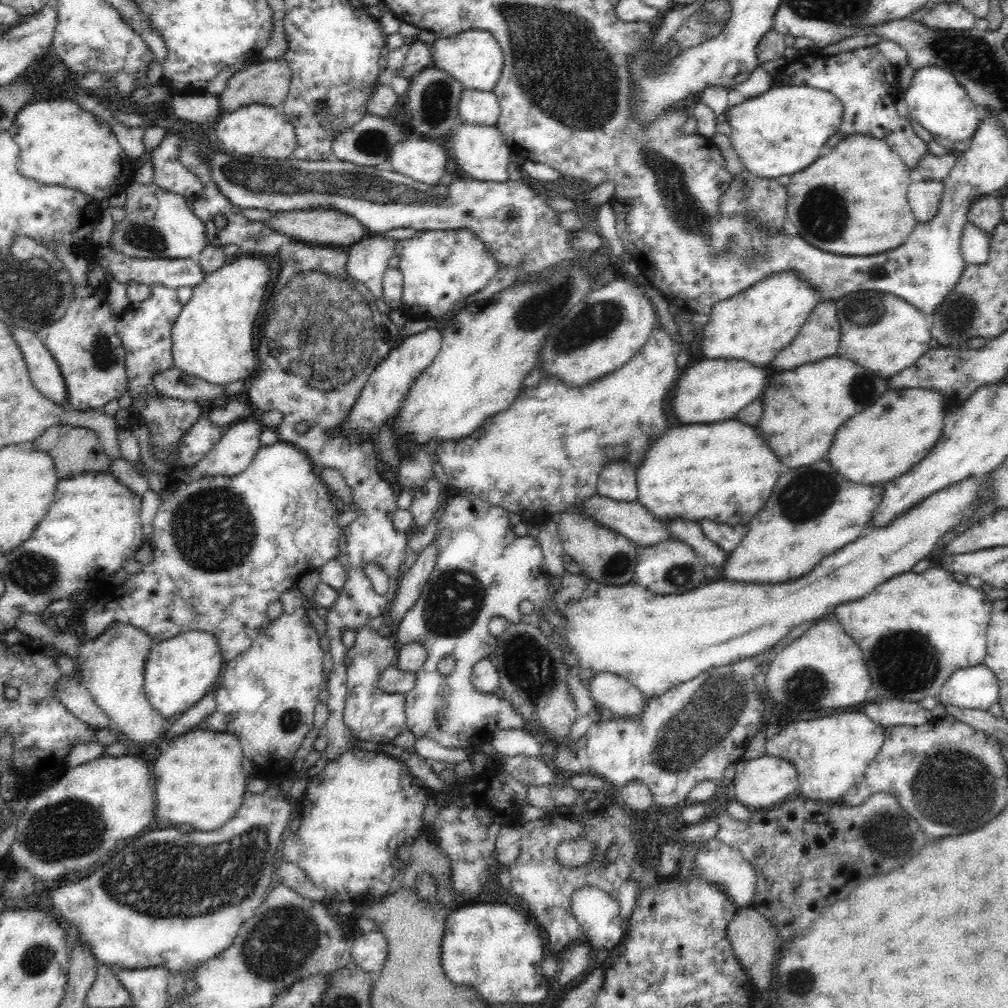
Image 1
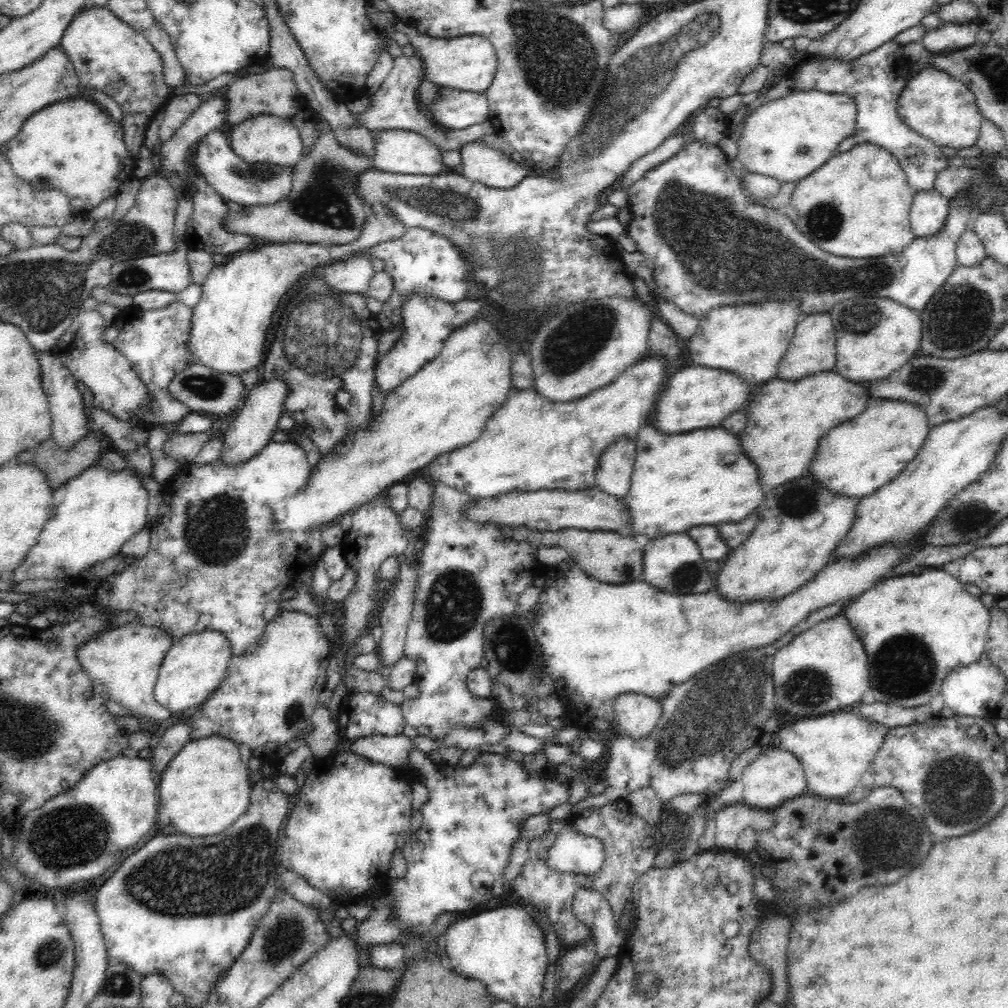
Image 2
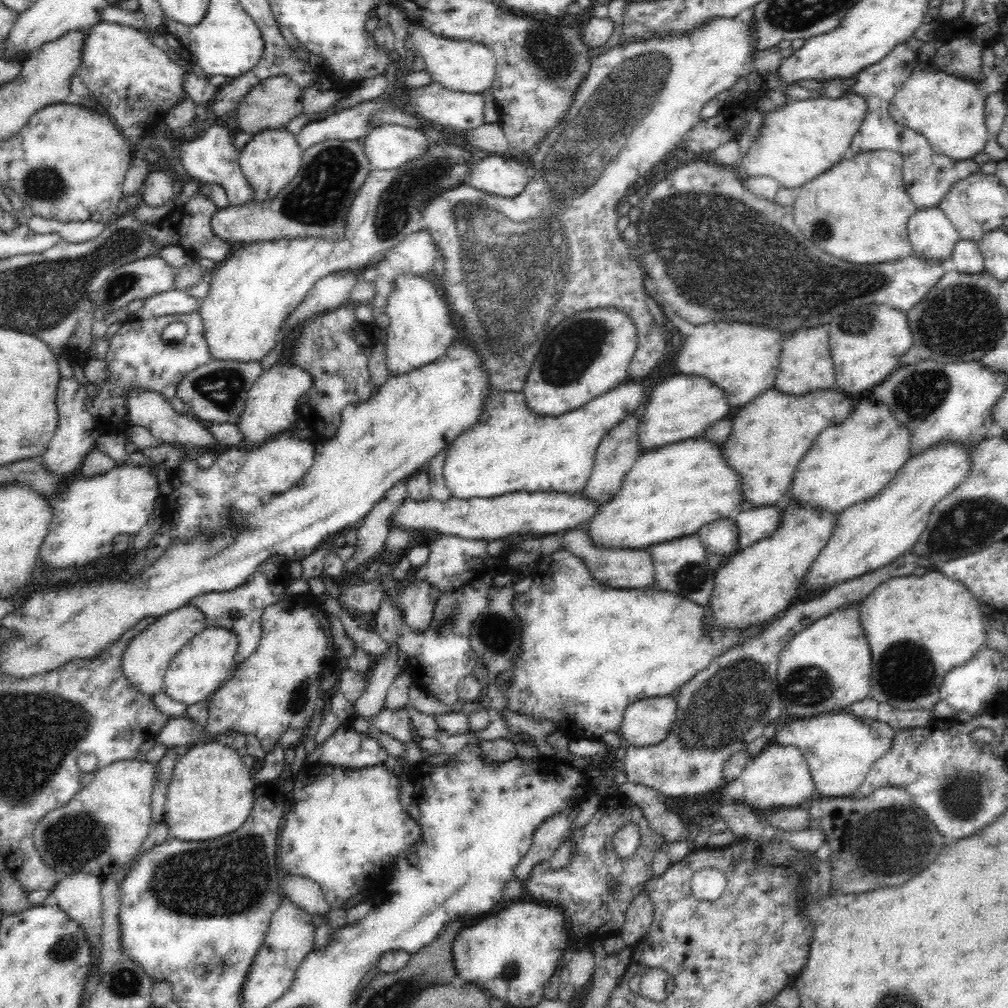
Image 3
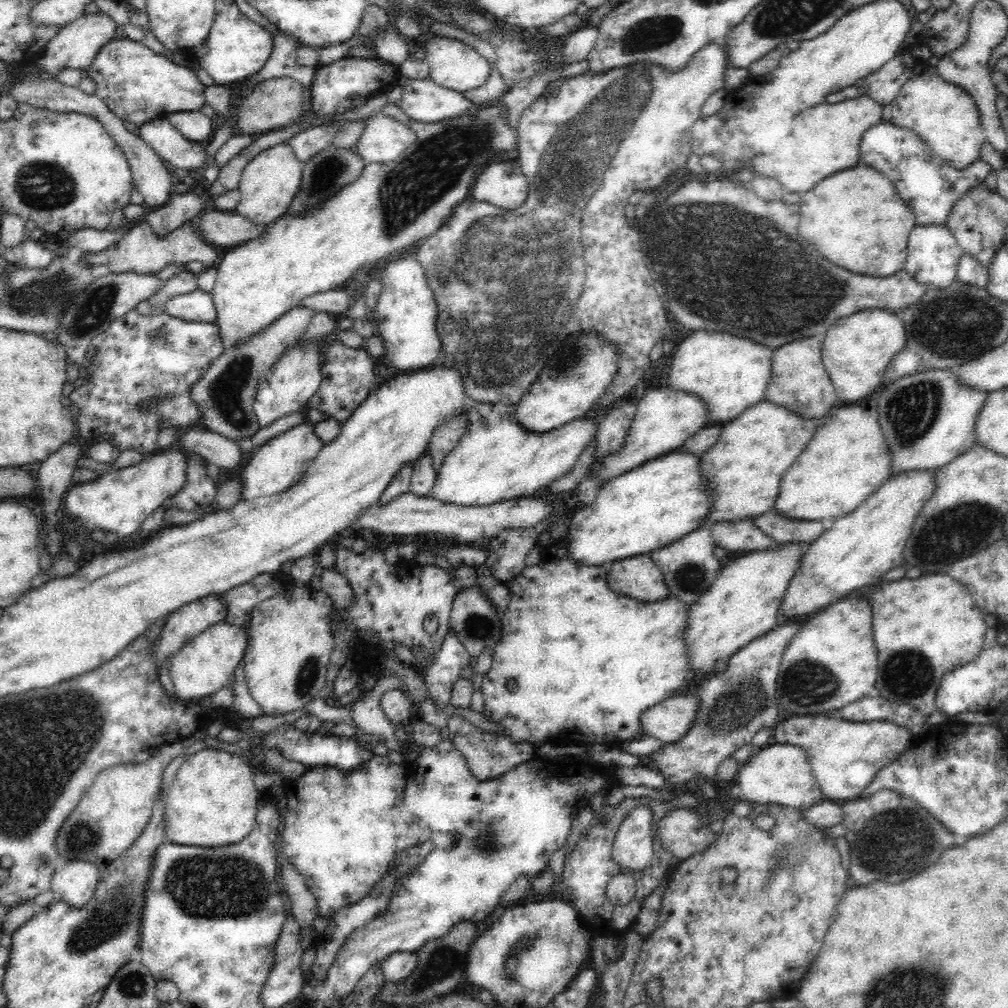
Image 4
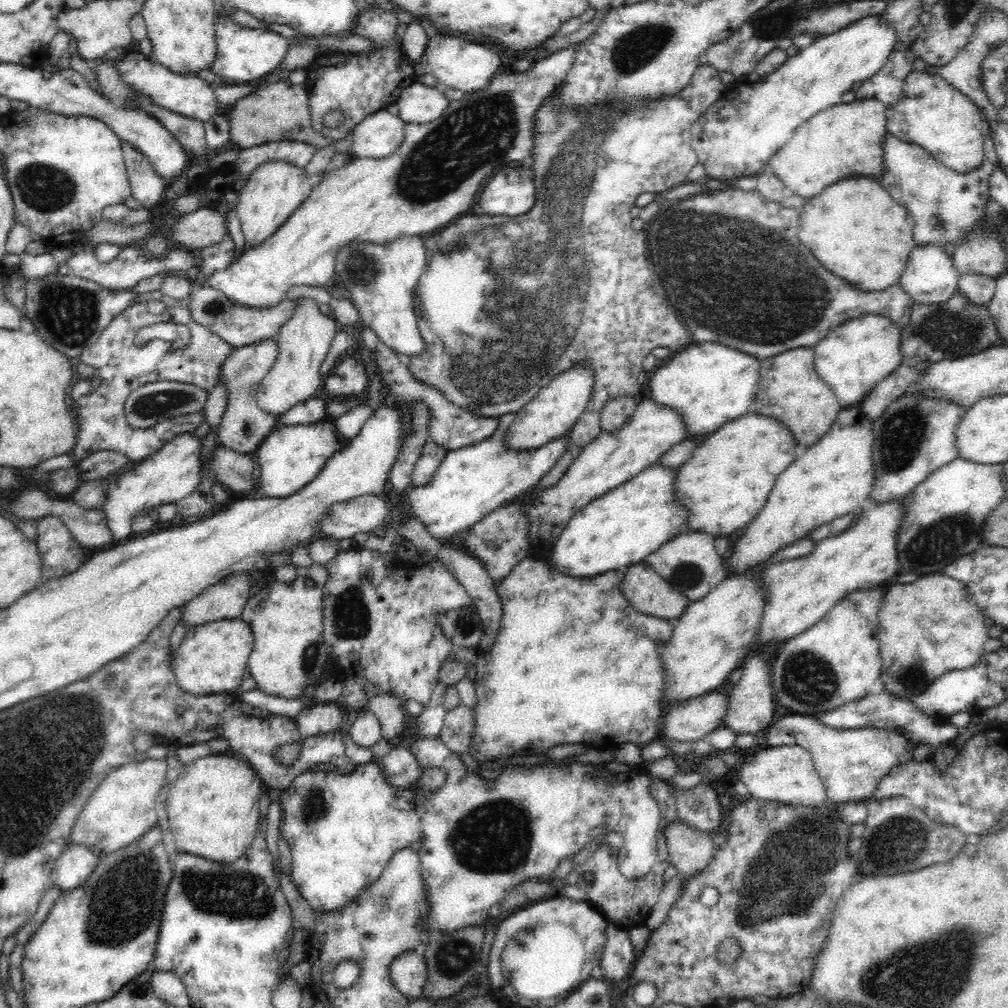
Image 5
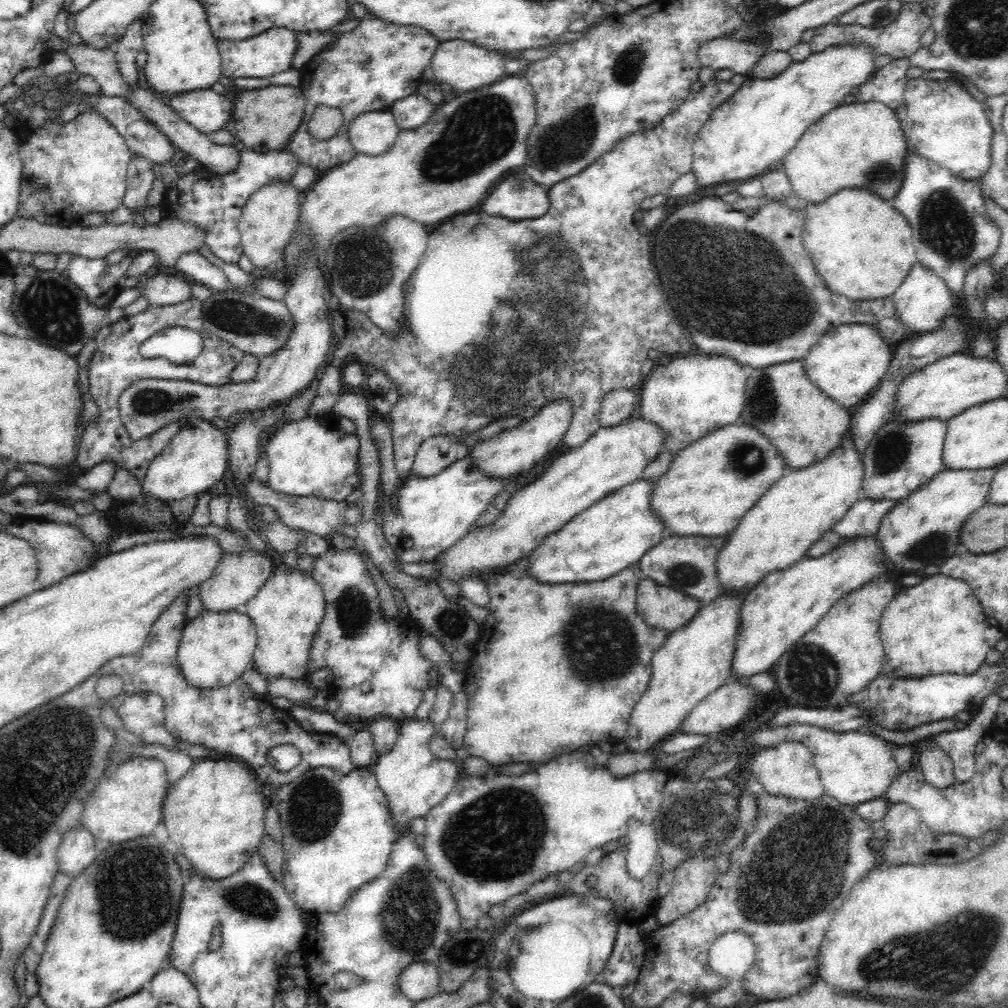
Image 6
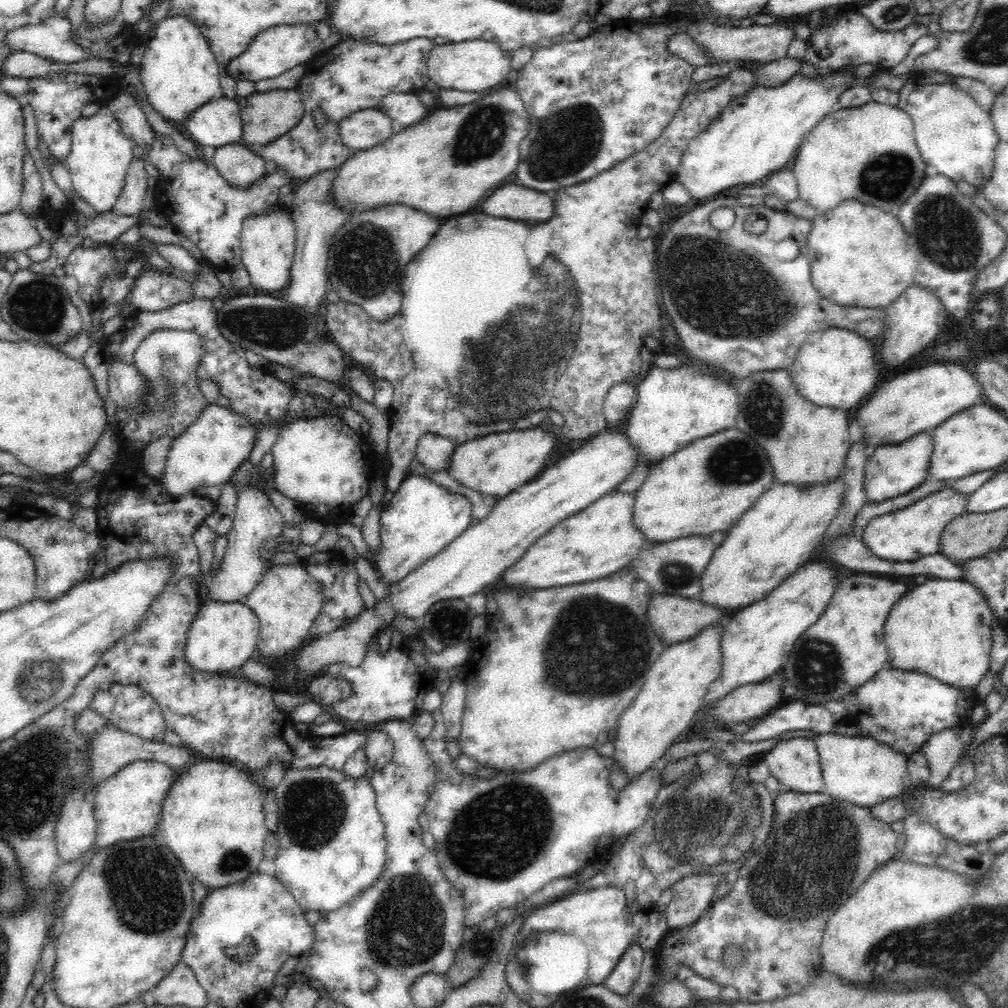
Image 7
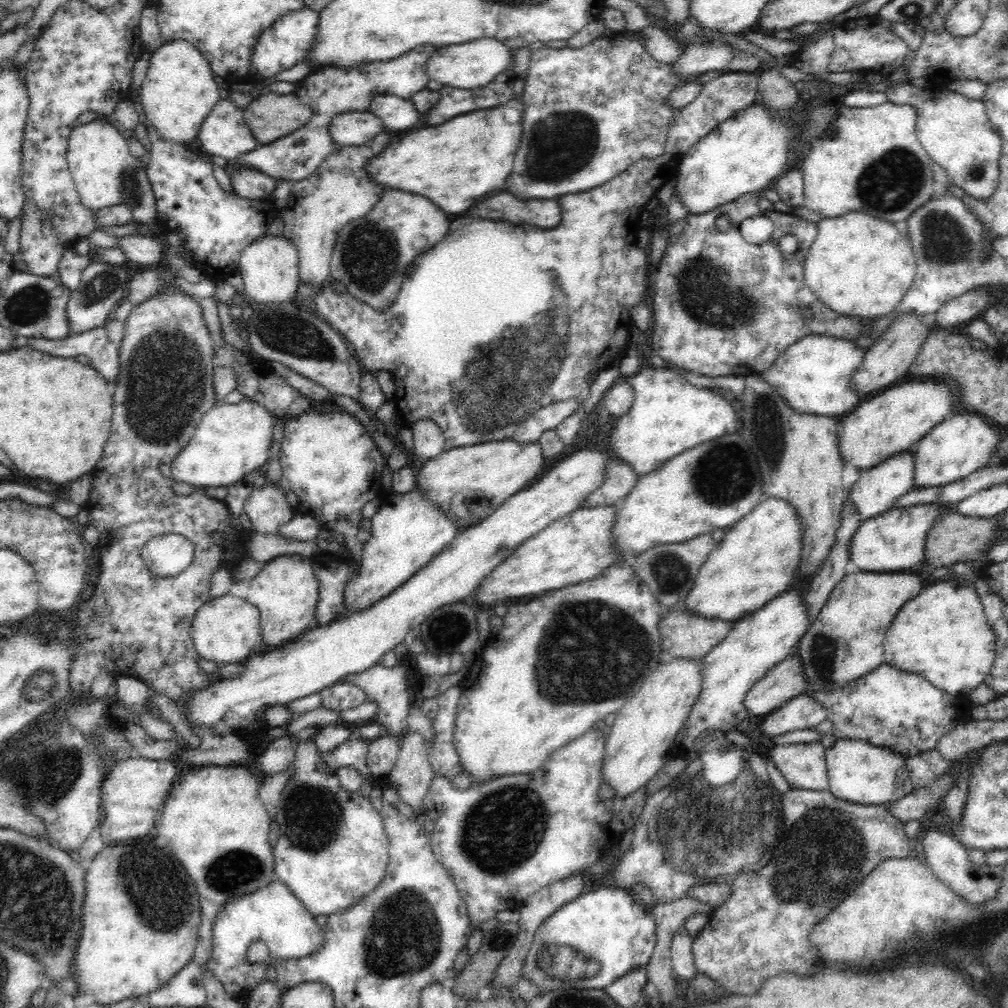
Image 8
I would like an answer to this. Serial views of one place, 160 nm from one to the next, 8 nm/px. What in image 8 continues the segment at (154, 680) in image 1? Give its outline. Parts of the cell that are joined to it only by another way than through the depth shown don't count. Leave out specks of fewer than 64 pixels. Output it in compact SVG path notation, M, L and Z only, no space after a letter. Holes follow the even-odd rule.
M232 594L211 598L197 610L191 624L191 637L199 658L219 665L238 663L248 658L261 636L260 611L247 599Z

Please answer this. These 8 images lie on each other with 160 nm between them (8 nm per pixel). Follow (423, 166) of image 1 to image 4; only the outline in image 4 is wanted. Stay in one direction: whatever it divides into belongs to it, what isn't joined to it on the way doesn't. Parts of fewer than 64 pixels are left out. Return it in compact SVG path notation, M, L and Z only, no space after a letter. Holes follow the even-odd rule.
M391 116L369 117L354 150L366 163L394 162L416 140L416 133Z

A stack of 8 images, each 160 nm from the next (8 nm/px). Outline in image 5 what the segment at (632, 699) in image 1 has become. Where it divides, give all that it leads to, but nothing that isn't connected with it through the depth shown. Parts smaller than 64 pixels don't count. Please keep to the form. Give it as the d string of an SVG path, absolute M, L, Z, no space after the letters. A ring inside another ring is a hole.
M714 692L672 703L662 718L661 737L694 742L720 726L726 714L724 693Z

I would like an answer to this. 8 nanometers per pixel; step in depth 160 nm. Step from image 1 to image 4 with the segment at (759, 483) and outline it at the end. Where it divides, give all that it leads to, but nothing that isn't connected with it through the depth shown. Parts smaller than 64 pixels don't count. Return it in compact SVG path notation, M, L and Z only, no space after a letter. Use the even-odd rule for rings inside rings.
M680 446L652 459L608 480L591 505L582 505L571 512L567 520L570 538L565 544L574 560L588 566L606 567L614 560L648 555L706 526L702 522L708 518L713 496L708 496L708 482L700 469L701 455L696 456Z

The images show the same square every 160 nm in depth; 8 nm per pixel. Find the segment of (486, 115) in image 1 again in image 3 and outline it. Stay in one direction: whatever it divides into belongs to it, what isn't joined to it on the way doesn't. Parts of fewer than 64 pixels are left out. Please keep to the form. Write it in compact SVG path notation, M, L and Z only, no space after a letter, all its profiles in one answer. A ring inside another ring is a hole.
M436 81L423 87L409 88L406 94L407 102L413 114L422 116L423 119L436 126L452 126L456 132L476 128L484 124L484 95L482 93L466 93L448 90Z

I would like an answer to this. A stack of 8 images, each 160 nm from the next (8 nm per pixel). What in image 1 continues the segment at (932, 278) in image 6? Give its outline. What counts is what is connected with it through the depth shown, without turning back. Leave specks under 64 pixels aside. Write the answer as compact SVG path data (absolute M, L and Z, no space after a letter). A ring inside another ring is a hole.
M916 180L908 186L907 198L917 222L928 222L936 214L943 198L942 180Z

